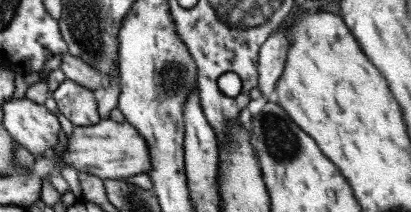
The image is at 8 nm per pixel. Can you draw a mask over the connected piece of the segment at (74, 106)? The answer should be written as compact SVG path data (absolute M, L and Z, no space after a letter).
M66 78L52 93L60 111L74 126L95 125L101 121L97 100L99 93Z

